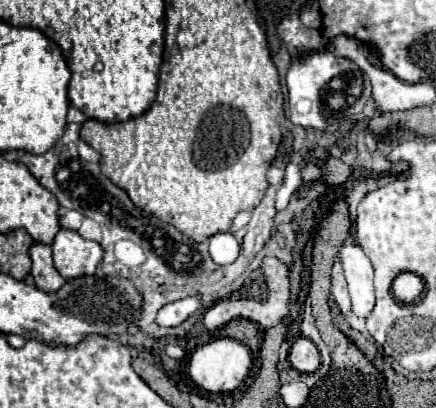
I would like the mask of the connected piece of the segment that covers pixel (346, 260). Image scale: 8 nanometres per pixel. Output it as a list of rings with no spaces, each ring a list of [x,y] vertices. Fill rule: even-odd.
[[[347,239],[341,245],[339,261],[345,271],[345,279],[351,293],[353,311],[359,317],[367,317],[375,305],[375,293],[373,293],[373,267],[369,263],[369,257],[361,251],[361,247]]]

